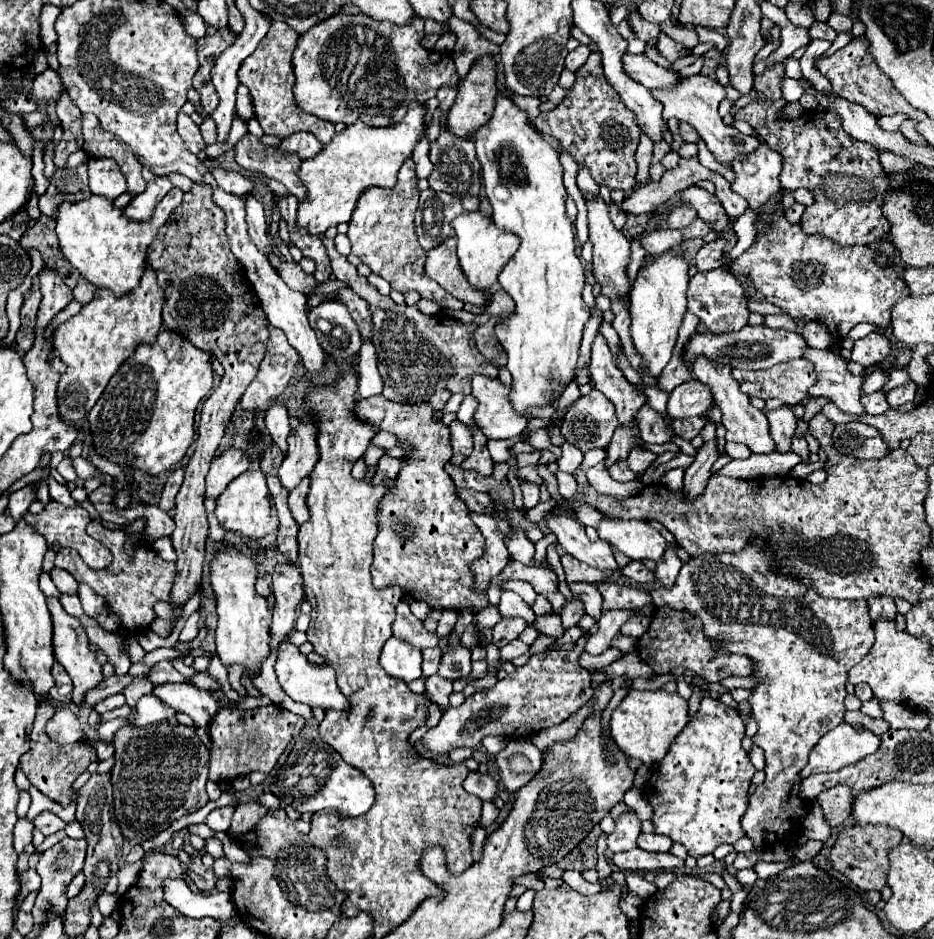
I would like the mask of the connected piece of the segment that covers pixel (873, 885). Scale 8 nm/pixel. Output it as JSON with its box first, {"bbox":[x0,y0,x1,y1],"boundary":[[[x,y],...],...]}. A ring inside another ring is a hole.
{"bbox":[828,826,904,890],"boundary":[[[846,826],[832,846],[828,854],[828,862],[834,870],[844,874],[852,884],[856,884],[860,890],[882,890],[886,886],[886,874],[888,874],[888,852],[900,844],[904,834],[896,828],[888,826]]]}

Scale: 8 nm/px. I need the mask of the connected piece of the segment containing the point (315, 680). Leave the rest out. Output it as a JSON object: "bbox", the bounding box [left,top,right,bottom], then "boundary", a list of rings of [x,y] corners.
{"bbox":[274,640,348,710],"boundary":[[[284,640],[284,644],[280,644],[278,660],[276,660],[274,668],[276,668],[276,674],[278,674],[280,686],[284,688],[284,692],[292,700],[302,702],[302,704],[308,704],[312,708],[322,708],[322,710],[328,710],[328,708],[348,710],[348,698],[340,692],[340,688],[336,684],[336,676],[334,676],[332,666],[312,664],[308,660],[308,656],[302,654],[290,640]]]}

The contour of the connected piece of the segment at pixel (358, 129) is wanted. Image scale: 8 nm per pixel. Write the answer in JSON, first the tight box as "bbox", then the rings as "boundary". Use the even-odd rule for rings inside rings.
{"bbox":[296,102,424,236],"boundary":[[[410,102],[410,108],[400,124],[388,128],[370,128],[364,122],[346,126],[344,132],[336,134],[332,142],[324,144],[320,154],[302,160],[298,178],[306,186],[308,194],[298,204],[296,226],[306,228],[312,236],[324,234],[330,226],[340,222],[350,222],[352,210],[358,196],[370,188],[392,188],[396,184],[396,174],[402,162],[412,154],[414,144],[424,132],[424,106],[420,102]]]}

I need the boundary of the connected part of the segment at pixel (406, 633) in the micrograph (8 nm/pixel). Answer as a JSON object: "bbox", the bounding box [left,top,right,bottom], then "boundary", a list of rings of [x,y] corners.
{"bbox":[394,602,438,650],"boundary":[[[400,602],[396,606],[396,620],[394,620],[394,636],[408,642],[410,646],[416,646],[418,650],[424,650],[424,648],[432,648],[432,646],[438,646],[438,638],[436,634],[430,634],[424,626],[422,626],[422,620],[418,620],[410,606],[406,602]]]}

